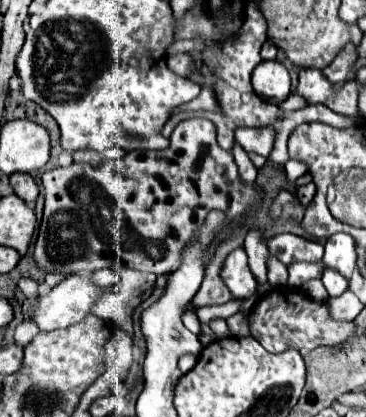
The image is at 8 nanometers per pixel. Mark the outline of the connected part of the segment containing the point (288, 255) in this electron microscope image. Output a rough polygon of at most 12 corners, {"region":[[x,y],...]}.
{"region":[[294,234],[268,242],[280,262],[318,262],[324,246]]}

